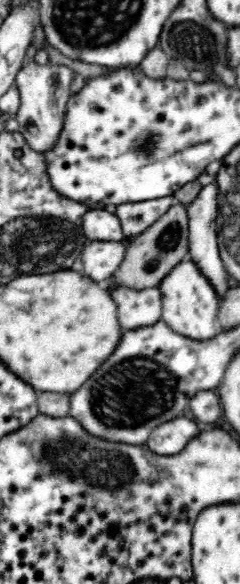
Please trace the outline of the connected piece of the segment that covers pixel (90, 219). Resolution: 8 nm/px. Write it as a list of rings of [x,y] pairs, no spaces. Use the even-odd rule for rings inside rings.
[[[105,209],[87,210],[82,219],[82,226],[89,240],[121,241],[125,237],[121,220],[115,213]]]

